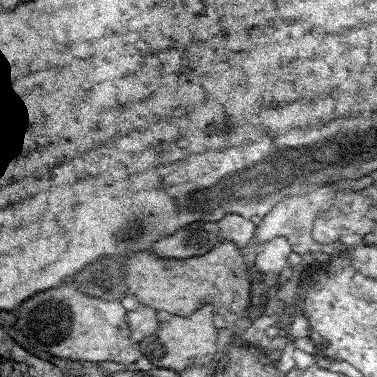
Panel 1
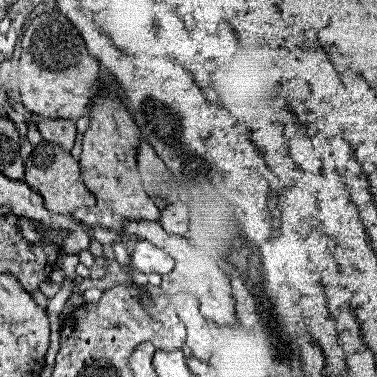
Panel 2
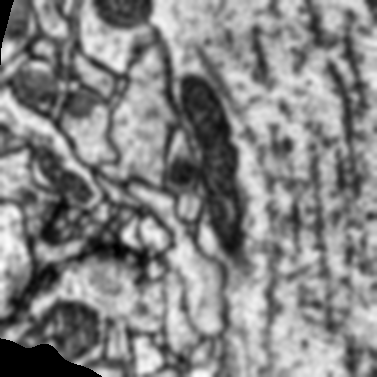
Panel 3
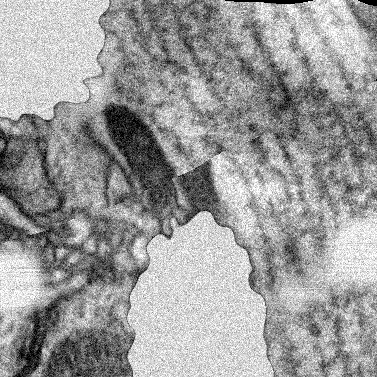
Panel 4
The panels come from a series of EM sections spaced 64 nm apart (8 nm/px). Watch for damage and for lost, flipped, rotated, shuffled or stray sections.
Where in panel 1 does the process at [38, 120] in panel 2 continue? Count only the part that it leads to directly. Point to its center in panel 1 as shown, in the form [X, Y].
[143, 321]

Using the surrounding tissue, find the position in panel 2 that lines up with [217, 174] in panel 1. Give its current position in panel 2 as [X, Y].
[225, 190]

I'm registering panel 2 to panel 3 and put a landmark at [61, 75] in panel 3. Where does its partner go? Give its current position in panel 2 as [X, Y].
[18, 132]

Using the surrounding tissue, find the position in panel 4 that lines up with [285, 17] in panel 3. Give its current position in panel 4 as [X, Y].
[190, 28]

